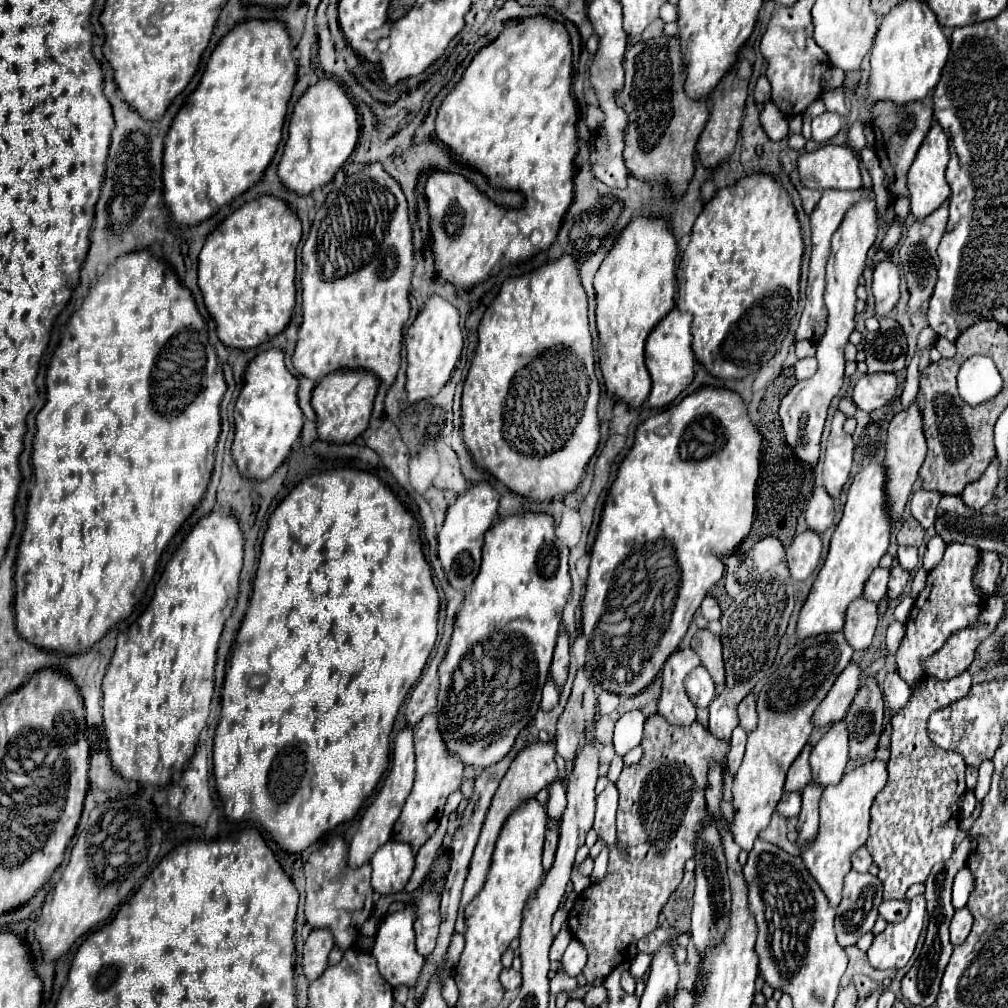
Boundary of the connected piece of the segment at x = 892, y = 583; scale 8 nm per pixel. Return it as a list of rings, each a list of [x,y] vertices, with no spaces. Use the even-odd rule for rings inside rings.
[[[902,567],[890,569],[890,581],[888,581],[888,595],[890,595],[890,599],[896,599],[896,597],[900,597],[904,593],[908,579],[910,579],[910,571],[906,571]]]

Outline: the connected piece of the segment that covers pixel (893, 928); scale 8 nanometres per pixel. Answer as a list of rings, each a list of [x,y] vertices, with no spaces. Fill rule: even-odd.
[[[922,895],[912,897],[906,919],[890,923],[882,933],[874,937],[874,943],[868,949],[868,963],[874,969],[902,969],[910,961],[922,933],[926,915],[924,903],[926,901]]]

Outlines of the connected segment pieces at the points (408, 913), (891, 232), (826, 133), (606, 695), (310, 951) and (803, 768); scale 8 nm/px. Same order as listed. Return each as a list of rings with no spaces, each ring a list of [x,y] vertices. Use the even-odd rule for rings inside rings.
[[[410,903],[402,911],[386,915],[378,927],[374,947],[370,953],[376,957],[382,977],[386,977],[386,981],[390,981],[392,987],[398,987],[398,985],[414,987],[422,975],[424,957],[418,955],[414,947],[414,921],[416,921],[416,909],[414,909],[414,903]]]
[[[892,221],[890,229],[886,231],[886,237],[882,239],[882,249],[890,249],[894,243],[898,243],[900,237],[902,237],[902,223],[900,221]]]
[[[824,111],[822,115],[818,115],[818,117],[812,121],[812,139],[818,141],[818,143],[828,141],[828,139],[832,139],[840,129],[842,129],[842,119],[840,119],[840,115],[830,113],[830,111]]]
[[[600,691],[598,695],[598,708],[599,715],[609,715],[618,707],[618,695],[616,693],[612,693],[612,691]]]
[[[312,929],[304,943],[304,973],[310,981],[322,975],[328,967],[328,953],[334,947],[334,935],[330,929]]]
[[[808,743],[802,749],[802,753],[798,755],[798,759],[794,761],[794,765],[790,767],[788,777],[786,777],[786,785],[784,785],[786,791],[800,791],[806,785],[806,781],[812,779],[812,771],[810,771],[810,763],[808,763],[810,751],[812,751],[812,745]]]

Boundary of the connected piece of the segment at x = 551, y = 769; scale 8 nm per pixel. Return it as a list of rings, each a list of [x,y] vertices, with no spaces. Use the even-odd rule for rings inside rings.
[[[534,741],[530,745],[526,745],[512,761],[508,773],[504,775],[504,779],[500,781],[500,787],[492,799],[492,805],[490,805],[490,811],[486,815],[486,821],[482,825],[482,833],[480,833],[480,839],[478,839],[478,845],[474,849],[474,857],[470,861],[470,873],[466,877],[466,885],[464,885],[464,891],[462,891],[462,901],[460,901],[460,913],[458,913],[458,921],[456,921],[456,933],[464,935],[466,933],[466,923],[464,923],[464,909],[466,905],[476,897],[476,893],[482,889],[484,881],[486,881],[486,875],[488,875],[488,869],[490,869],[490,861],[492,861],[492,853],[494,853],[494,843],[498,839],[498,833],[502,829],[502,823],[506,821],[506,817],[522,803],[526,801],[528,797],[534,797],[540,789],[552,785],[556,779],[560,779],[560,773],[556,769],[556,763],[554,763],[554,757],[556,757],[556,749],[554,749],[554,743],[544,743],[544,741]]]

